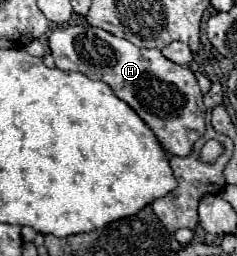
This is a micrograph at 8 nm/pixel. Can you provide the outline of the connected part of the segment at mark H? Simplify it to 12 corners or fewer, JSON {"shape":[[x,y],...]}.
{"shape":[[87,23],[57,27],[57,69],[105,81],[187,157],[205,133],[191,69]]}

